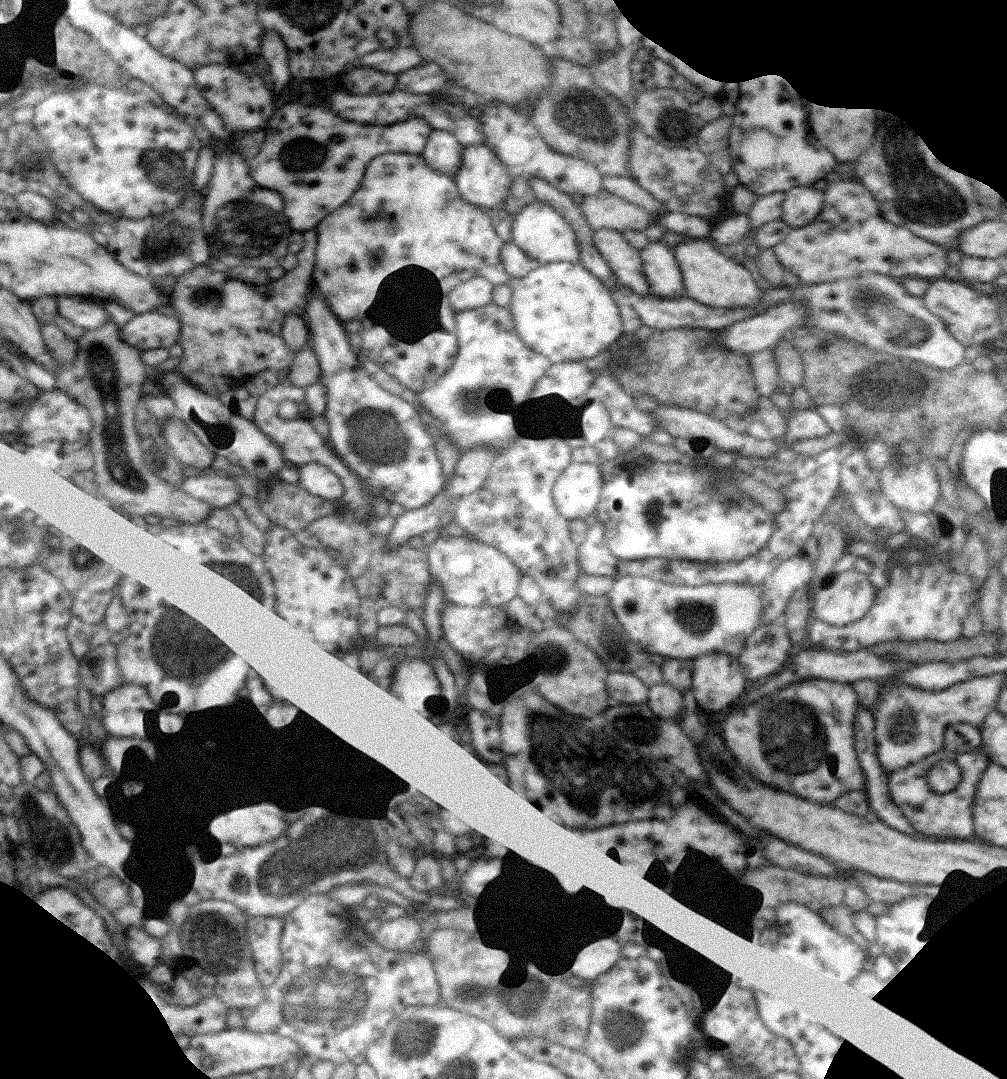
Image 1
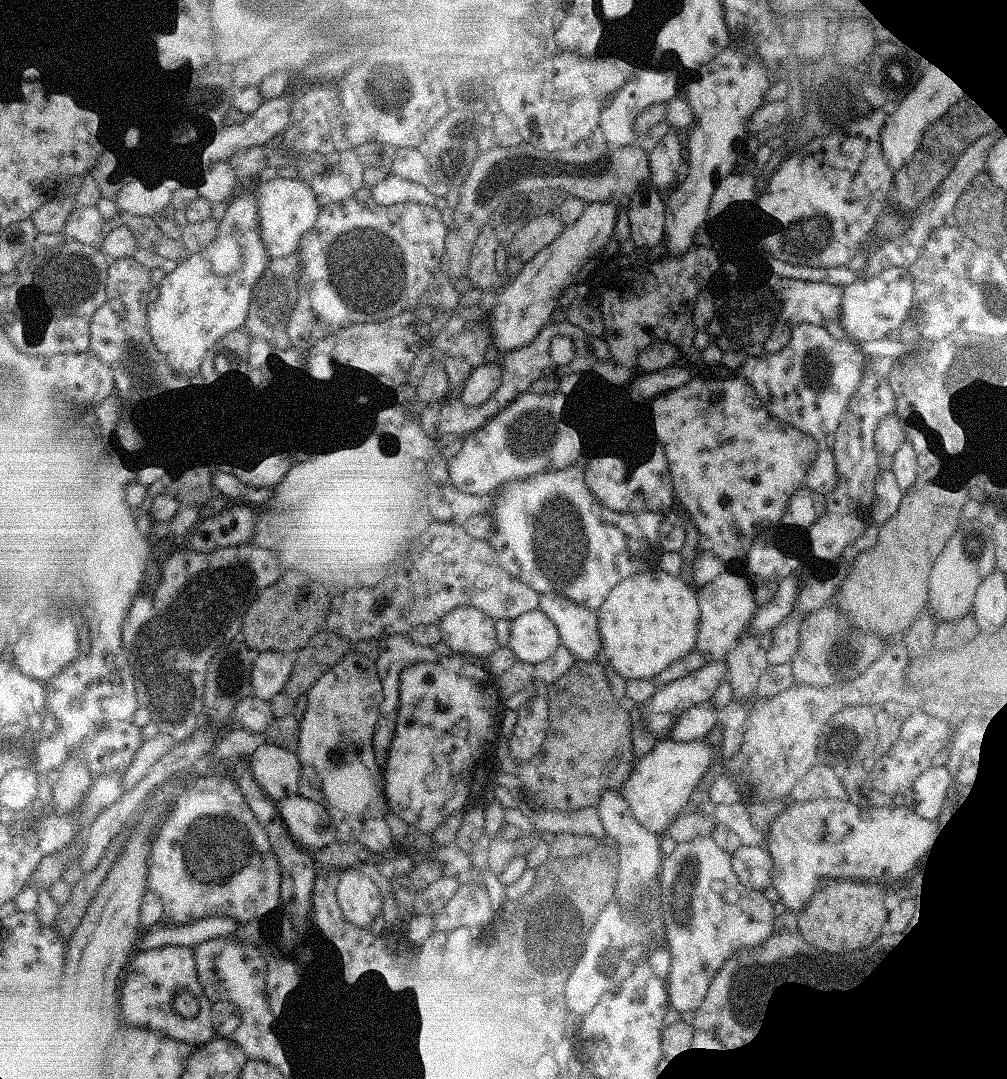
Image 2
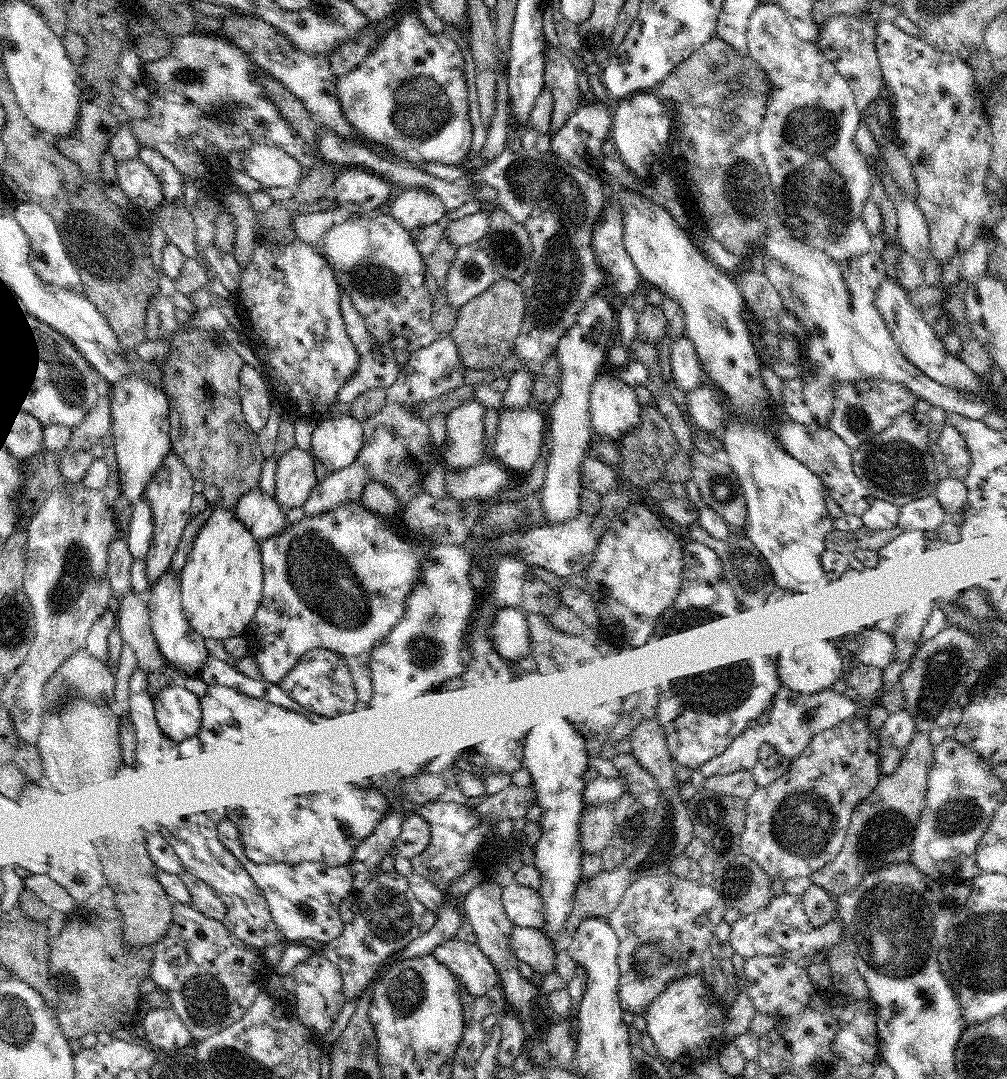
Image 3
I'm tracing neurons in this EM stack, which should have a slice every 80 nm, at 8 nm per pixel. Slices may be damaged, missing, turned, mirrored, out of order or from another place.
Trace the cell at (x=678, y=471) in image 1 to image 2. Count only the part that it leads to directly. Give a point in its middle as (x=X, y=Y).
(x=442, y=757)

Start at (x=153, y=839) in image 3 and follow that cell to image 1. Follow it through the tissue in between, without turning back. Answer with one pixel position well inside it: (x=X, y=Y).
(x=426, y=78)

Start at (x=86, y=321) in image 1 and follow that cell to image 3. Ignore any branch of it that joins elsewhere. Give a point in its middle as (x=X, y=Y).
(x=531, y=945)

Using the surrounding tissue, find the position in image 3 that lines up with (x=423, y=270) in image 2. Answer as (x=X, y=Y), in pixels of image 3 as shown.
(x=669, y=718)

